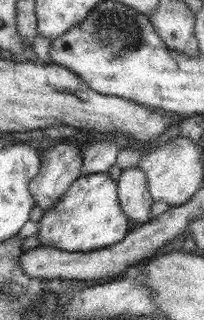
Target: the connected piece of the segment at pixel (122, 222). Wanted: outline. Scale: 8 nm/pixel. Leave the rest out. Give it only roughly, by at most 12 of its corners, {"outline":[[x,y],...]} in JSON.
{"outline":[[106,173],[81,175],[39,219],[40,246],[119,243],[128,219]]}

